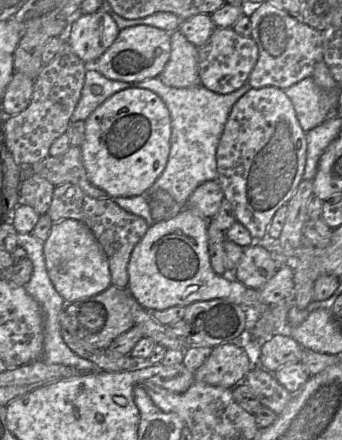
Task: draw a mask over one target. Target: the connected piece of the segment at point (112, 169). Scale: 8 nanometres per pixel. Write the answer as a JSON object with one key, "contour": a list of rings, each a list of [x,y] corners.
{"contour":[[[124,89],[108,98],[84,122],[84,141],[79,147],[90,183],[105,191],[110,198],[133,197],[148,193],[163,172],[170,153],[170,113],[163,100],[147,89]]]}

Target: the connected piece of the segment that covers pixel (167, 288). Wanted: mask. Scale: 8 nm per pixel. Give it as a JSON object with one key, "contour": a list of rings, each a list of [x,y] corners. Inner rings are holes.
{"contour":[[[183,207],[175,216],[153,223],[134,247],[128,263],[128,291],[147,311],[165,310],[174,306],[187,307],[194,302],[225,299],[246,309],[250,315],[260,315],[268,306],[262,305],[259,290],[247,288],[230,275],[216,274],[210,264],[207,223],[200,214]]]}

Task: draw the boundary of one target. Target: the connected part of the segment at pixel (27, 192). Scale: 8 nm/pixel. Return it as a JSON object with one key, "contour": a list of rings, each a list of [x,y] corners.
{"contour":[[[40,175],[25,177],[19,187],[20,204],[32,207],[39,215],[47,214],[55,186]]]}

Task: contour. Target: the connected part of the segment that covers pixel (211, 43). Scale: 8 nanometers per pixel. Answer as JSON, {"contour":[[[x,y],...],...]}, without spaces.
{"contour":[[[216,28],[208,41],[198,48],[198,67],[200,84],[219,94],[229,94],[246,84],[258,59],[258,47],[249,36],[244,37],[230,28]]]}

